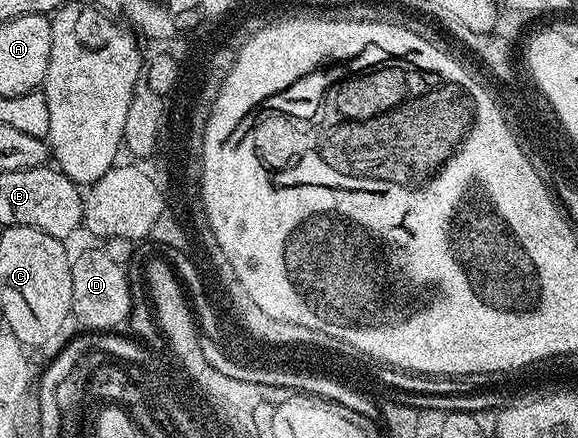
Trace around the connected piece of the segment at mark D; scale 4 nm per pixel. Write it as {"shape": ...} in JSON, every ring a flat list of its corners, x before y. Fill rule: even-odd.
{"shape":[[103,249,84,251,72,259,72,314,82,328,92,333,112,333,132,315,132,287,128,284,129,272,119,267]]}

